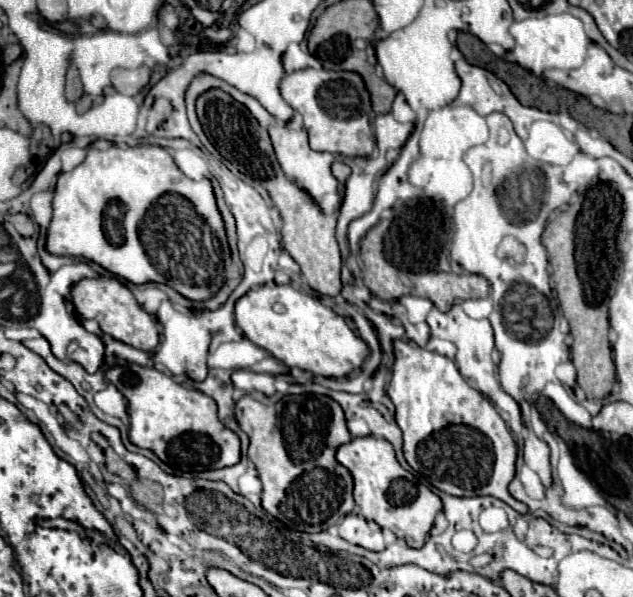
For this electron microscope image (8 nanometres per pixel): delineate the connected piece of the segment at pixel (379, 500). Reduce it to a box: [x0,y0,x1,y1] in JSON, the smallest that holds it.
[336,436,442,548]

